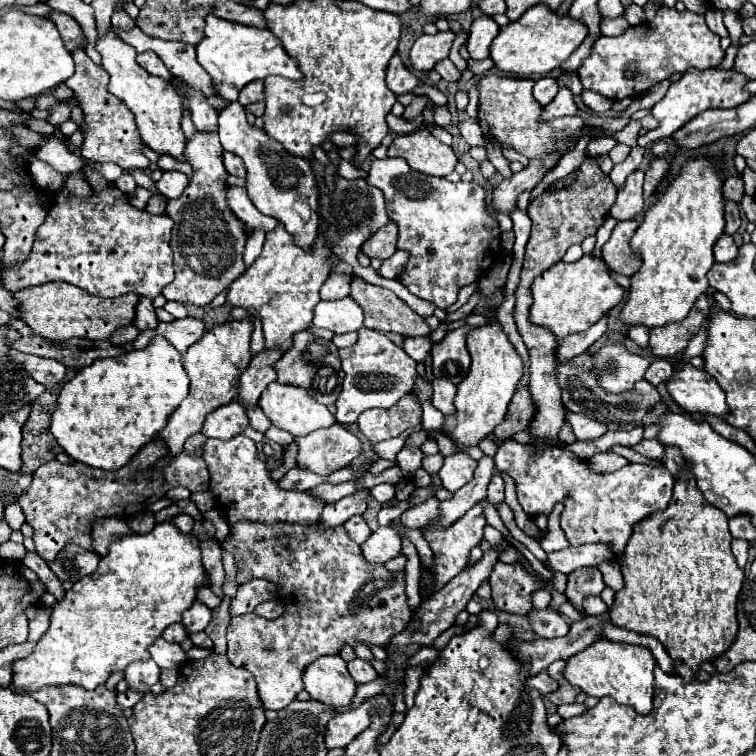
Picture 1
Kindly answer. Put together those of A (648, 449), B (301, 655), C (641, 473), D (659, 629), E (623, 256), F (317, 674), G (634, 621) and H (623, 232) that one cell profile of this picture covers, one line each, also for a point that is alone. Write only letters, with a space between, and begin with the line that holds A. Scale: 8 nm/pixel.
A
B
C
D G
E H
F

